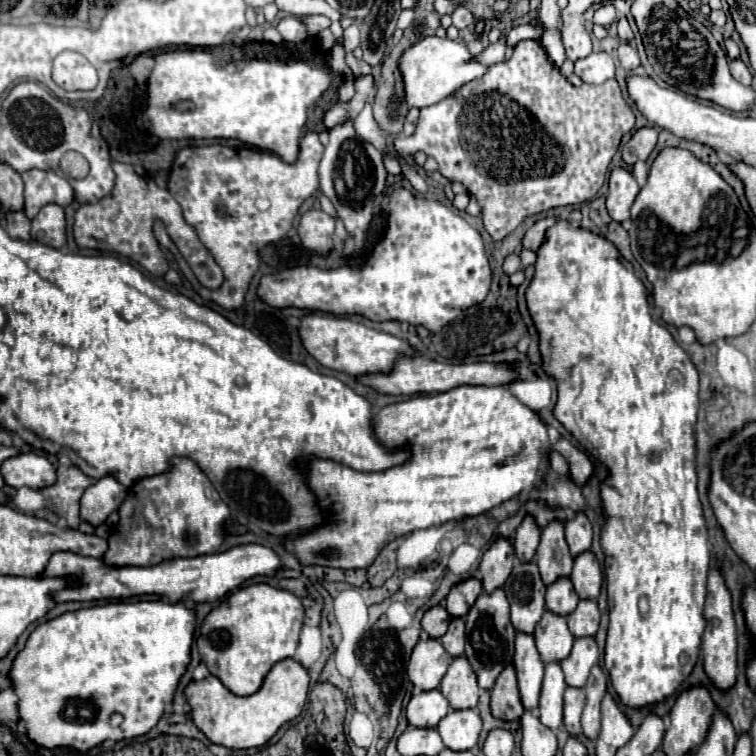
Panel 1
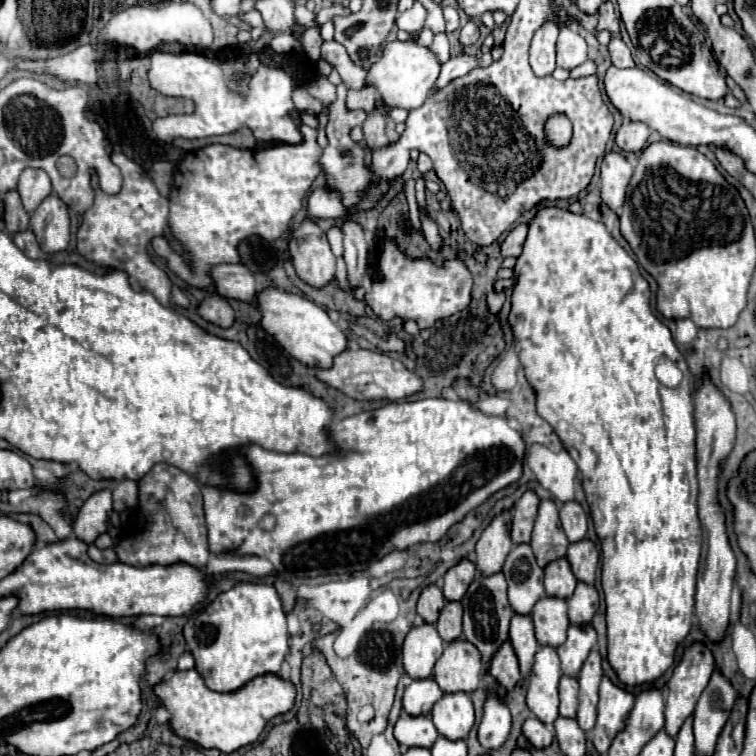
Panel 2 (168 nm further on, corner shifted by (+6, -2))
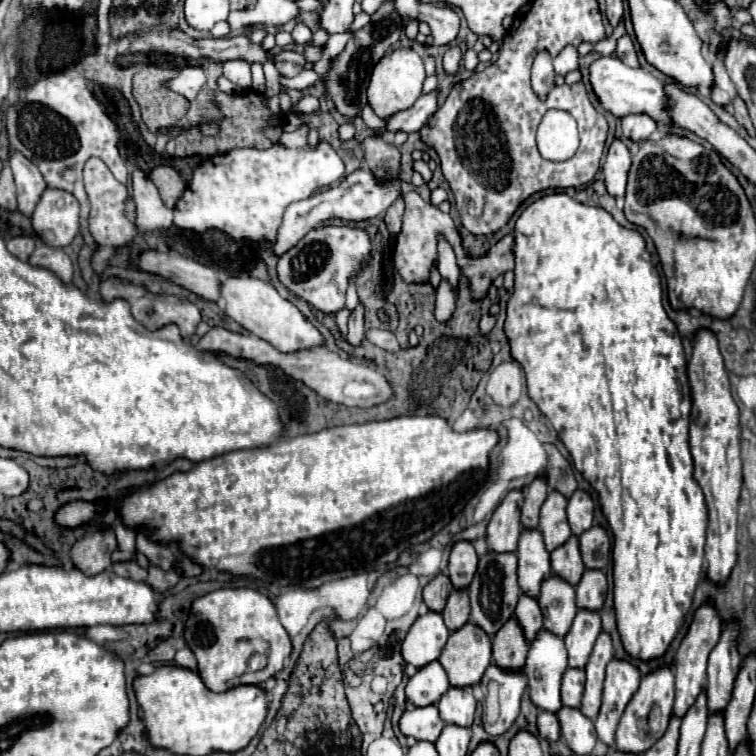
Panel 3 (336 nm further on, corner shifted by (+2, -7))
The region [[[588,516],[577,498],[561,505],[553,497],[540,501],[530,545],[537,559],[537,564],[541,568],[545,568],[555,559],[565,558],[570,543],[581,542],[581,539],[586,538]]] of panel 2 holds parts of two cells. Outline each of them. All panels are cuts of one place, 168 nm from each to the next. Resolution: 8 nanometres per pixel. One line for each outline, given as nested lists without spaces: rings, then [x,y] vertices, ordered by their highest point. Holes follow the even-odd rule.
[[[553,497],[539,503],[530,545],[541,568],[567,555],[570,541],[564,533],[559,510],[559,503]]]
[[[579,499],[561,504],[559,508],[559,518],[568,541],[581,542],[581,539],[586,538],[589,515],[585,513]]]

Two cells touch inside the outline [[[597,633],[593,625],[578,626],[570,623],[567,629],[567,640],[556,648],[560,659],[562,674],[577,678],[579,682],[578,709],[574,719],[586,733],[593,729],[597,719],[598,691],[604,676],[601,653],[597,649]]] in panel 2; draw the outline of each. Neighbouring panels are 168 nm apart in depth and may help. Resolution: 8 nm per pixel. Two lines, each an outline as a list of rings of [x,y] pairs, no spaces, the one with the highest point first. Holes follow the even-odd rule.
[[[570,623],[567,629],[567,640],[556,648],[562,674],[576,678],[589,653],[592,649],[597,649],[597,643],[597,633],[593,625],[578,626]]]
[[[592,649],[579,671],[578,709],[574,719],[586,733],[593,729],[597,719],[598,691],[604,676],[601,653]]]

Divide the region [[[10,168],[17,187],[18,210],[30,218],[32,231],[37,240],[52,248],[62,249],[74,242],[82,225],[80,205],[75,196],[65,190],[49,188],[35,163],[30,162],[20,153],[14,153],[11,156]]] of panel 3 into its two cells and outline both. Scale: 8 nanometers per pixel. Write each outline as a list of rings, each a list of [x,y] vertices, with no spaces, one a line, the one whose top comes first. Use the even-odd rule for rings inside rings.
[[[14,153],[11,156],[10,168],[17,187],[18,210],[30,218],[37,203],[41,200],[41,196],[47,190],[48,183],[45,183],[41,171],[35,166],[35,163],[30,162],[20,153]]]
[[[47,187],[30,221],[39,242],[63,249],[80,233],[80,205],[70,192]]]

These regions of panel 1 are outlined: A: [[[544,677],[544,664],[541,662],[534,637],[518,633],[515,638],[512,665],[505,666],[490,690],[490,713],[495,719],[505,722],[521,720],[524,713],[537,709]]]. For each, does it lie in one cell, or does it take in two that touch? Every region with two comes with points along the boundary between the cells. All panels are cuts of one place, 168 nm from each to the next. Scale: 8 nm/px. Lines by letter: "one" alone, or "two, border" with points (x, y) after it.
A: two, border (512, 663), (519, 698), (526, 711)

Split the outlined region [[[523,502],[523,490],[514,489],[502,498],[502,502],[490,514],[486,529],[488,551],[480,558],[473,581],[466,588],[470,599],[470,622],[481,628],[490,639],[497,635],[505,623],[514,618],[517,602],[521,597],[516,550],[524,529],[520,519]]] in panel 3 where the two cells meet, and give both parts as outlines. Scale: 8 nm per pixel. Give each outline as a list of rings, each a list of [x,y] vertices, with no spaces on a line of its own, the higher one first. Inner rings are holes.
[[[514,489],[502,498],[502,502],[490,514],[486,529],[488,552],[516,552],[524,529],[520,519],[523,502],[523,490]]]
[[[486,552],[479,560],[473,581],[466,588],[470,599],[470,622],[481,628],[492,639],[514,618],[517,602],[521,597],[521,588],[517,576],[518,558],[516,552],[498,554]]]

